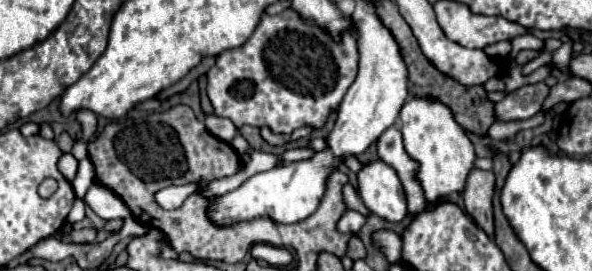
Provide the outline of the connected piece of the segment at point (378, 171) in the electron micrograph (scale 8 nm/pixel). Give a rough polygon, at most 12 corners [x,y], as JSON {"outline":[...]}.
{"outline":[[385,162],[365,164],[365,206],[397,224],[407,216],[405,188]]}

